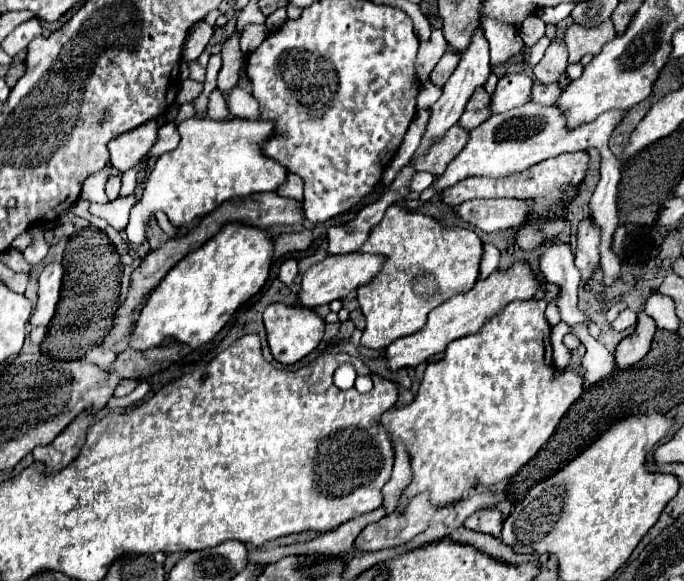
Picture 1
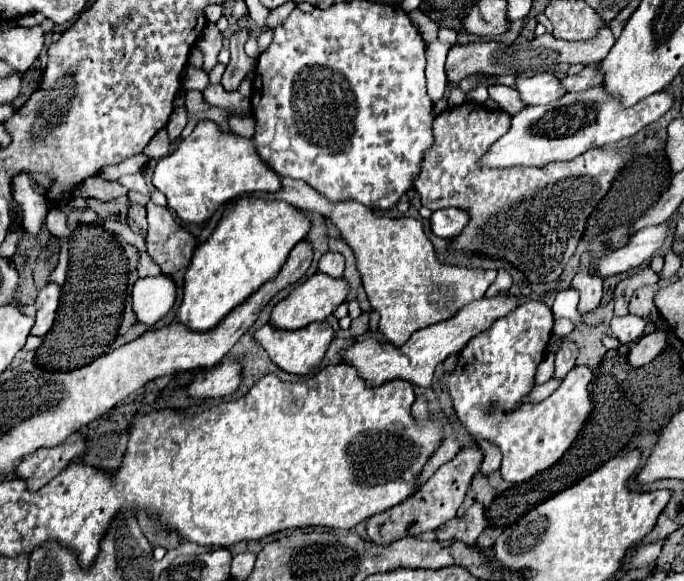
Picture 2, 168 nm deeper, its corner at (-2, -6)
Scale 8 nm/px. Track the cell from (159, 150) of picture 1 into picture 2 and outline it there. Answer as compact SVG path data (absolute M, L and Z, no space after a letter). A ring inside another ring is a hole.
M149 201L145 207L149 223L149 231L145 237L147 253L163 273L185 269L195 249L195 237L189 235L179 223L173 223L169 209L157 207L153 201Z

